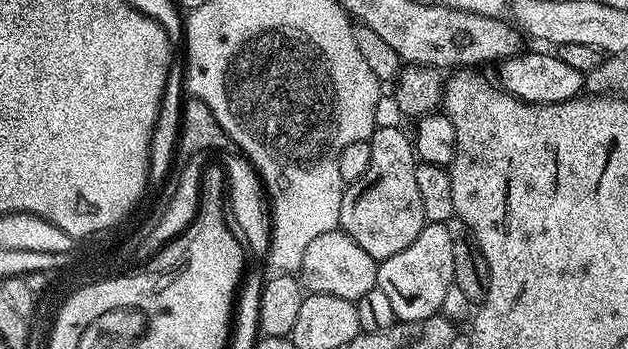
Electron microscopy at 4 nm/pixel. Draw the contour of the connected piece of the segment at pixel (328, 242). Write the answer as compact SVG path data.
M335 228L326 231L326 235L318 235L318 239L311 241L310 247L306 247L298 277L308 293L338 295L338 299L356 302L362 299L362 295L366 295L366 291L377 288L377 268L378 262L366 255L366 251L362 251L362 247L358 247L358 243L350 239L350 235Z

